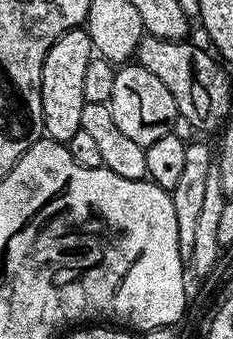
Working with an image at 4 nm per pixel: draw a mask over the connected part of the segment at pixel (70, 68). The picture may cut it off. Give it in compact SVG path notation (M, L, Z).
M76 28L65 32L49 48L49 56L45 56L45 68L41 76L41 108L43 109L43 128L46 137L52 142L66 144L73 140L73 135L80 130L81 108L85 102L85 68L89 68L89 60L93 57L91 38L86 29Z

